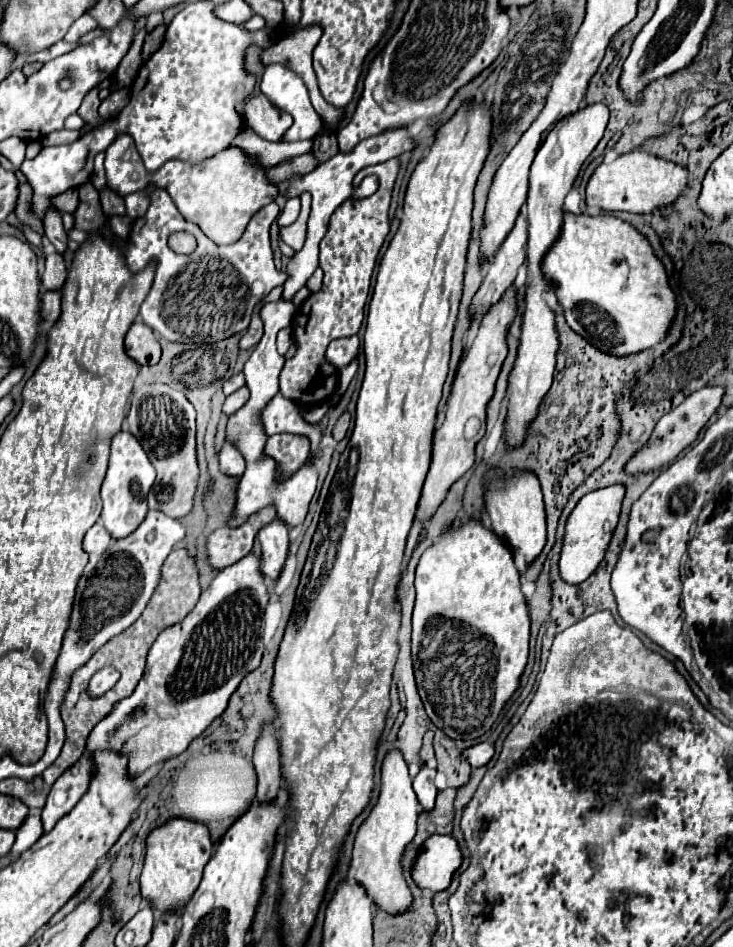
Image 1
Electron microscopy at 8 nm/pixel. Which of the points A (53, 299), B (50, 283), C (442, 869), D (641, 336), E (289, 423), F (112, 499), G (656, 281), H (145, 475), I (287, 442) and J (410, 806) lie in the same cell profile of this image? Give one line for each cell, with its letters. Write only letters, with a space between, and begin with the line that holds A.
A
B
C
D G
E
F H
I
J

